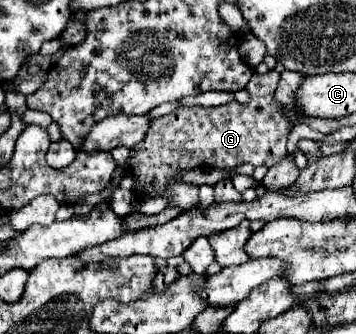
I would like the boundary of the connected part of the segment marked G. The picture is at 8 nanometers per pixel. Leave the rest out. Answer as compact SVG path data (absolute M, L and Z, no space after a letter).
M268 71L266 75L254 73L250 83L246 85L246 91L250 95L248 103L230 101L230 103L218 105L218 107L180 107L170 115L152 119L146 139L142 143L138 143L138 147L132 149L132 163L134 163L132 175L138 181L136 193L144 193L146 197L166 197L172 191L170 205L178 205L178 207L182 207L182 211L188 211L190 207L194 207L199 202L198 188L191 188L185 183L178 183L172 189L166 187L166 181L172 175L176 175L180 169L196 169L196 167L224 167L226 169L226 167L236 167L242 163L250 163L254 167L258 167L258 165L272 167L278 161L282 161L288 153L286 137L290 133L290 123L282 117L280 105L272 97L278 81L280 81L280 73L276 73L276 71Z

